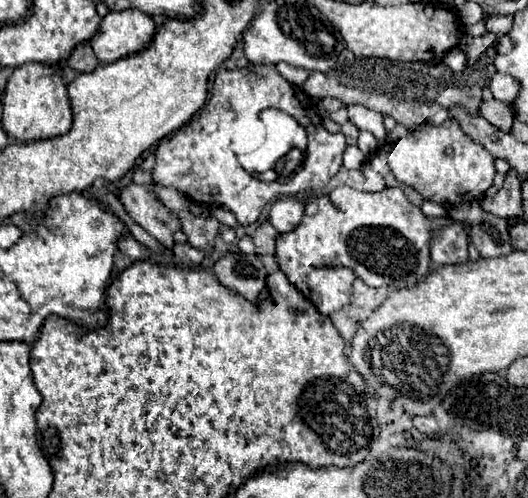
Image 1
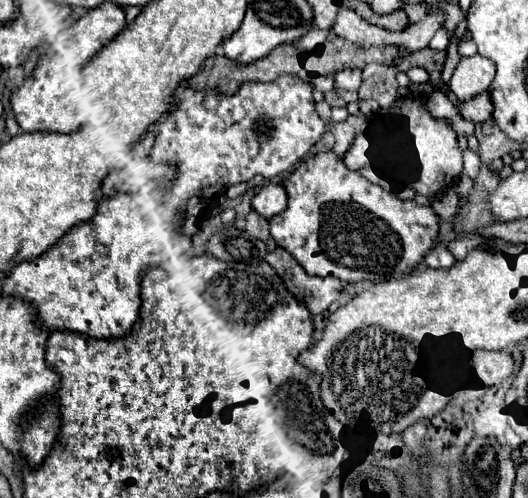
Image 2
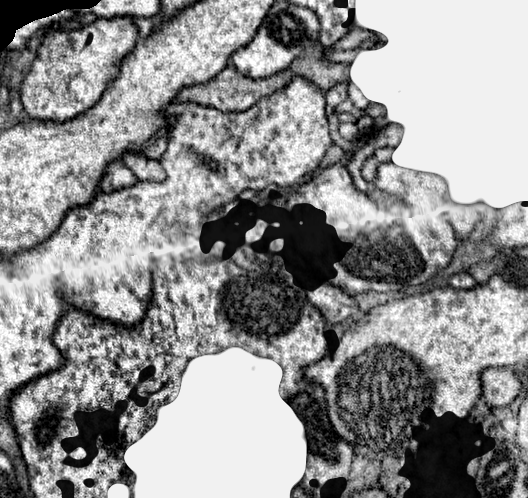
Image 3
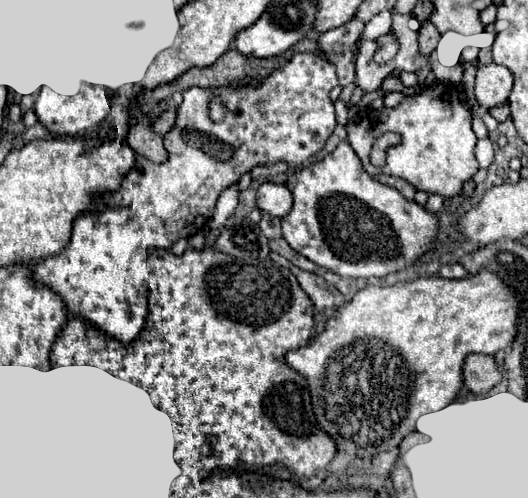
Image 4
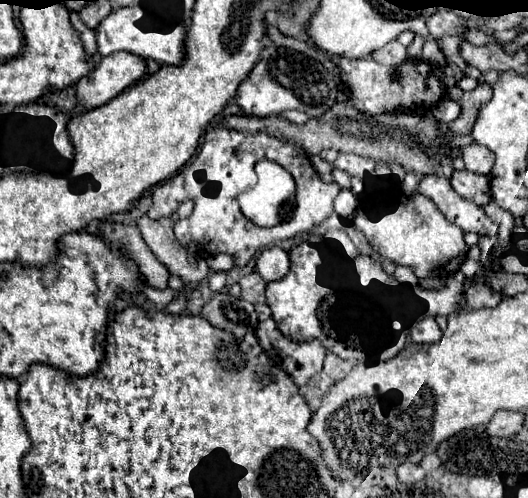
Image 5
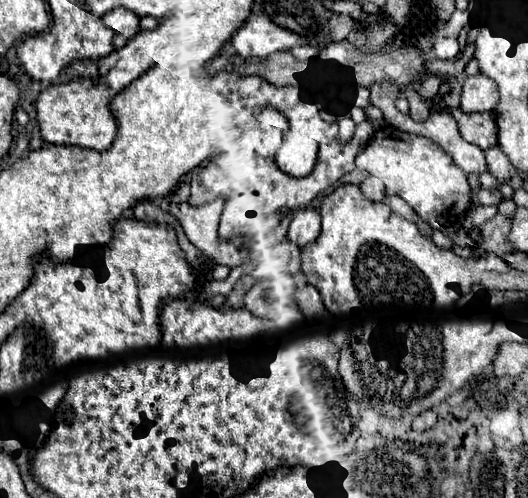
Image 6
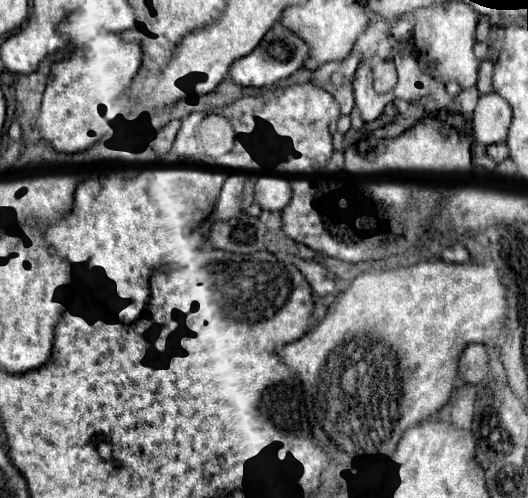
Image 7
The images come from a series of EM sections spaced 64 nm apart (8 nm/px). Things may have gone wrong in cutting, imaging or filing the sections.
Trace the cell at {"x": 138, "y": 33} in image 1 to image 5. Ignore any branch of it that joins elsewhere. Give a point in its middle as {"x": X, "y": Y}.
{"x": 115, "y": 75}

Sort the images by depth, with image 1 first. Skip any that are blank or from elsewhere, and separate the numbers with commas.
1, 5, 6, 2, 3, 4, 7

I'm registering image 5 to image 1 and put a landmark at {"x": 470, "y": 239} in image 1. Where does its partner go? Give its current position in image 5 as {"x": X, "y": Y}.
{"x": 442, "y": 313}

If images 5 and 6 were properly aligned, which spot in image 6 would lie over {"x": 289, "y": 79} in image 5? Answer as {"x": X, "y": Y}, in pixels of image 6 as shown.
{"x": 287, "y": 14}

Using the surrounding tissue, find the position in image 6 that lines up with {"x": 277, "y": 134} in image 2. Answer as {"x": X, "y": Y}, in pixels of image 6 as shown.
{"x": 310, "y": 159}

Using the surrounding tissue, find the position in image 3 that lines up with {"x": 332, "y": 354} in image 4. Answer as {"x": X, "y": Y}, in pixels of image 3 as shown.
{"x": 343, "y": 369}

